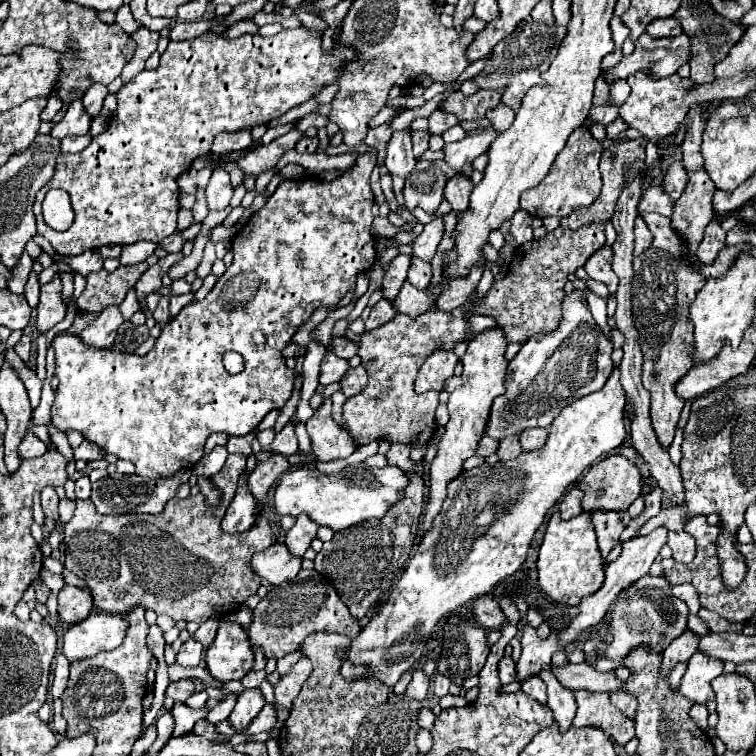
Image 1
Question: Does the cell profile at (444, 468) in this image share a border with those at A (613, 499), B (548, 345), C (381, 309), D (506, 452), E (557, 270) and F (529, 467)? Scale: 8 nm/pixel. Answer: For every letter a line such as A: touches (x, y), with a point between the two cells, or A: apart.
A: apart
B: touches (496, 397)
C: apart
D: apart
E: touches (503, 332)
F: touches (442, 502)

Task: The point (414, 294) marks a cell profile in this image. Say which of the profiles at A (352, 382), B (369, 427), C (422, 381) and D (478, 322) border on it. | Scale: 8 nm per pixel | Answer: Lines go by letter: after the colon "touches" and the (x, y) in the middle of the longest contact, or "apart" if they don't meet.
A: apart
B: touches (412, 317)
C: apart
D: apart

